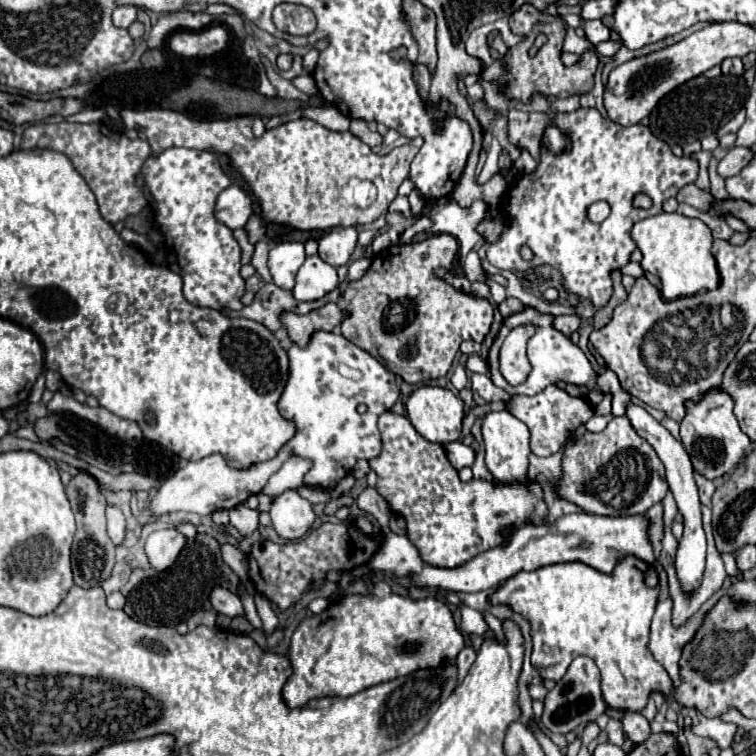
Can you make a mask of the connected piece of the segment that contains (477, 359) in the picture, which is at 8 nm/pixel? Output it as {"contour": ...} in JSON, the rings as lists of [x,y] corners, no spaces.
{"contour":[[[469,354],[465,368],[467,368],[469,372],[479,372],[479,374],[487,374],[487,372],[489,372],[487,362],[485,362],[479,354]]]}

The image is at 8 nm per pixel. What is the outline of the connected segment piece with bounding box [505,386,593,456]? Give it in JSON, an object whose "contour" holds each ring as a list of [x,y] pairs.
{"contour":[[[549,386],[535,396],[511,396],[505,410],[509,410],[515,418],[527,424],[531,434],[531,452],[537,456],[549,456],[559,452],[561,446],[567,442],[569,432],[575,432],[593,416],[593,410],[589,408],[587,400],[567,396],[557,386]]]}

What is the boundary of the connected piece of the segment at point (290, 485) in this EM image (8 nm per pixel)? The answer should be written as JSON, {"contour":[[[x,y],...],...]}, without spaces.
{"contour":[[[291,456],[263,486],[261,494],[267,494],[271,498],[277,498],[285,490],[297,490],[303,486],[303,476],[309,472],[311,462],[305,458]]]}

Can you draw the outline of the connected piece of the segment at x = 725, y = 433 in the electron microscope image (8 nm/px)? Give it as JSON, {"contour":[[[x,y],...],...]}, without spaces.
{"contour":[[[711,390],[701,402],[691,402],[687,406],[687,416],[681,422],[681,442],[693,462],[695,472],[711,482],[731,472],[753,446],[749,436],[739,428],[733,414],[733,400],[719,390]]]}

